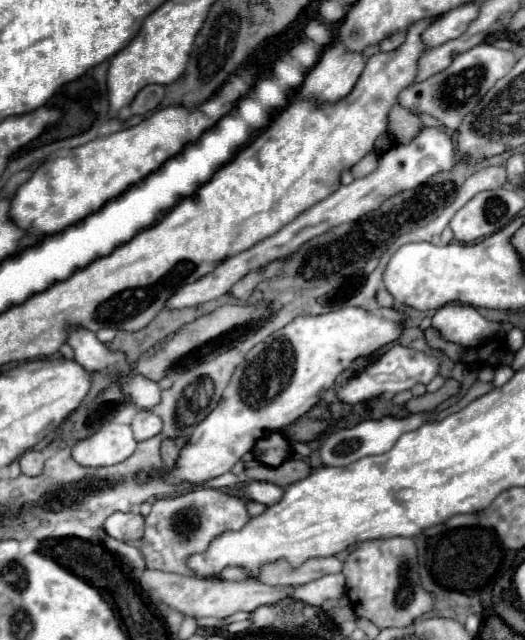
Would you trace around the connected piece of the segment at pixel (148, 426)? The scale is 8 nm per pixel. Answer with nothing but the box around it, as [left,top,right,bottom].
[132,410,162,442]

